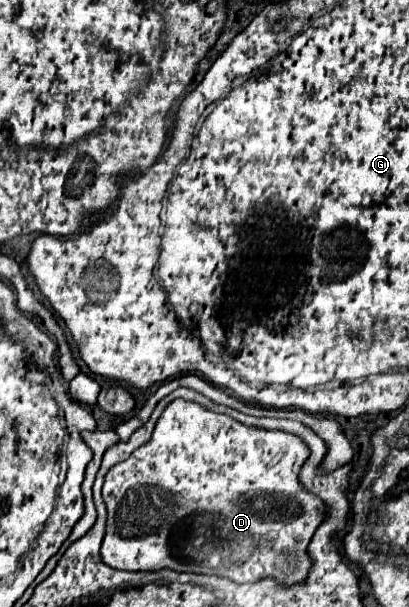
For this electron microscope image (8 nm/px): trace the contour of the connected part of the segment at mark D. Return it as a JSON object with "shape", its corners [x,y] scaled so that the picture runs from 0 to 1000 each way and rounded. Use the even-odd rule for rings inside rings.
{"shape":[[[418,662],[394,682],[369,725],[311,758],[281,764],[257,784],[252,824],[267,850],[247,900],[252,926],[291,939],[418,936],[433,942],[526,946],[570,959],[628,959],[653,949],[692,962],[746,956],[756,942],[751,896],[800,840],[775,817],[731,801],[726,781],[751,751],[756,738],[716,715],[614,705],[477,662]],[[447,778],[472,778],[477,794]]]}

